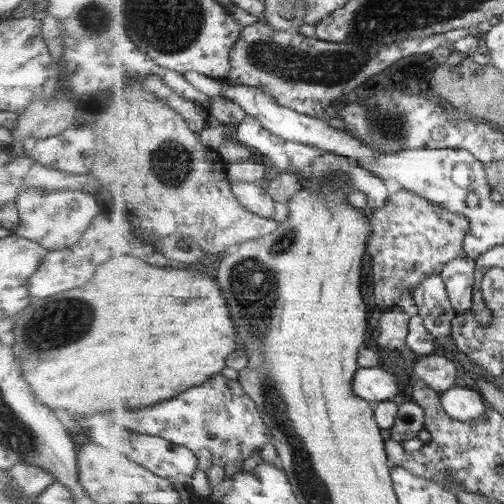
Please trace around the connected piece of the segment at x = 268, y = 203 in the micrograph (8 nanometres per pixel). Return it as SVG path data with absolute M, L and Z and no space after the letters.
M233 181L232 191L251 212L272 219L275 214L275 199L266 189L265 183L253 181Z

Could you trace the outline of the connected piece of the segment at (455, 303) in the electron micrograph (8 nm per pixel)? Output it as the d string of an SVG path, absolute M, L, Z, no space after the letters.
M465 255L447 263L440 274L445 281L452 306L459 315L473 308L475 273L476 259Z

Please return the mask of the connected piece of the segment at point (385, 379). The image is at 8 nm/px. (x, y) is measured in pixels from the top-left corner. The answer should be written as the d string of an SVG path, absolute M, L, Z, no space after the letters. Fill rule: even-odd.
M382 366L359 368L354 377L355 394L372 404L393 401L401 394L400 382L395 377Z

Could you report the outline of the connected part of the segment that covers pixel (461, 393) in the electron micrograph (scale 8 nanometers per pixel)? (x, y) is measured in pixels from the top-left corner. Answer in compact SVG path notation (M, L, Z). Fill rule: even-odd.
M453 387L442 393L442 405L447 414L462 423L481 419L487 410L484 396L469 387Z

